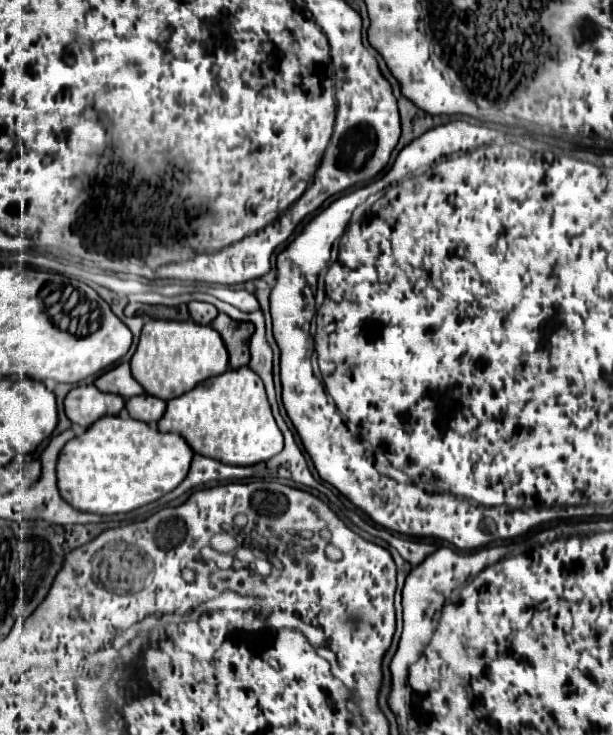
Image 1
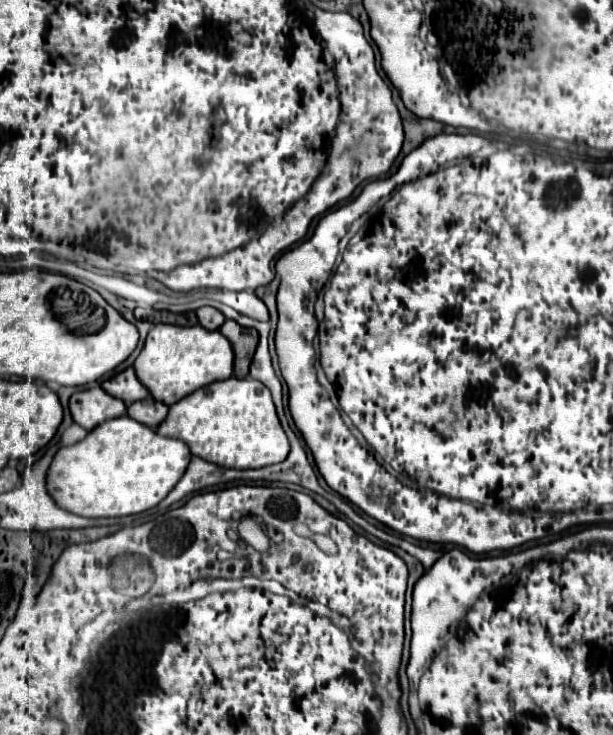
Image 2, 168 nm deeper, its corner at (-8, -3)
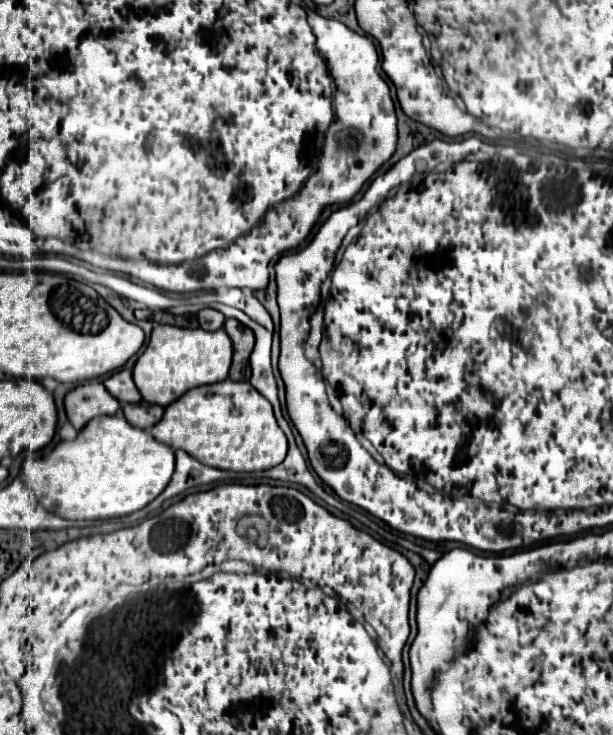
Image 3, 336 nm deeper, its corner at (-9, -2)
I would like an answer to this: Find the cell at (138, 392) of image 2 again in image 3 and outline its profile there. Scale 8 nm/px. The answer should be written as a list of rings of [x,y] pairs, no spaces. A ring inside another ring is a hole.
[[[119,370],[119,372],[111,374],[103,384],[109,390],[109,394],[115,396],[121,404],[141,402],[141,394],[139,394],[137,386],[133,384],[133,376],[129,370]]]

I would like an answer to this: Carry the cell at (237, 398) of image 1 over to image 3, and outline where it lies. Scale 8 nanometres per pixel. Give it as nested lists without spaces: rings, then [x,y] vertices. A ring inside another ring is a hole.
[[[223,380],[185,392],[165,408],[163,420],[151,428],[151,436],[173,450],[187,450],[205,466],[233,472],[269,470],[287,454],[287,438],[277,426],[269,400],[249,382]]]

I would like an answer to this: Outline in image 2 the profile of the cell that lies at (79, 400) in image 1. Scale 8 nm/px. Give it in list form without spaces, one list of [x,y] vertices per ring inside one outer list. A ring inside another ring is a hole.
[[[92,387],[70,397],[70,413],[78,425],[92,431],[102,421],[126,415],[126,405],[108,395],[102,387]]]

